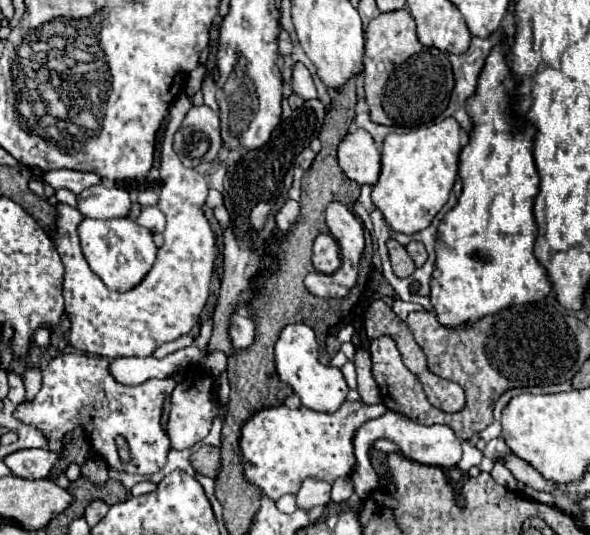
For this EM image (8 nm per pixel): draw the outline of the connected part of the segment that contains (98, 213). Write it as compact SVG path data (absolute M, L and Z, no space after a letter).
M94 185L84 189L78 195L78 209L84 217L96 219L112 219L112 217L128 217L132 207L130 195L124 187L118 185Z

